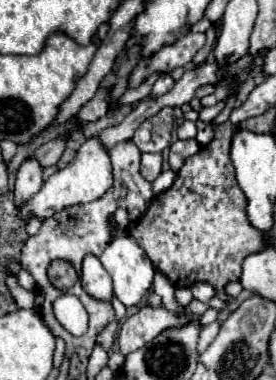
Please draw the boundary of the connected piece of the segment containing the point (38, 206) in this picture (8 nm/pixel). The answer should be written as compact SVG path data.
M91 136L81 144L75 158L65 168L57 170L53 176L49 176L45 180L39 194L35 194L31 198L31 204L27 204L27 208L23 208L23 212L19 212L19 216L23 220L29 220L31 216L37 216L41 220L49 218L67 206L85 204L85 202L93 202L93 200L101 198L109 190L111 184L113 184L113 176L111 176L109 150L103 146L103 142L97 136Z

